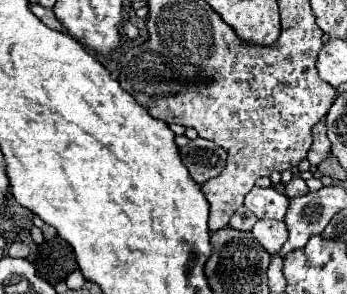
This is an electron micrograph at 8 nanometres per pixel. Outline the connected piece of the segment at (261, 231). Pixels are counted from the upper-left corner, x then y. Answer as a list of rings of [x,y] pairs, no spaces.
[[[258,219],[252,233],[260,241],[260,245],[268,249],[268,253],[278,253],[288,237],[286,223],[284,221],[270,221],[270,219]]]

